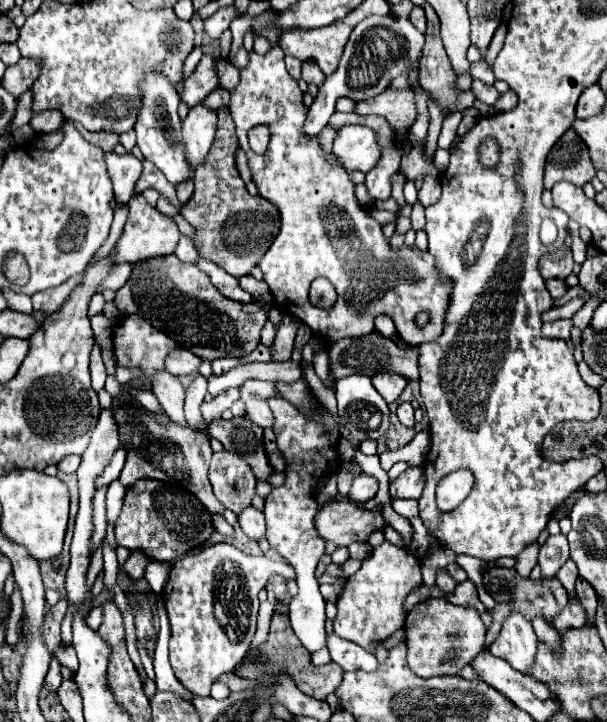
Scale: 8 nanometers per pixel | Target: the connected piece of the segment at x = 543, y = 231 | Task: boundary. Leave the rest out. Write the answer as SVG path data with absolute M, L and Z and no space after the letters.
M546 218L542 221L539 235L542 243L545 245L553 243L556 240L557 230L550 219Z

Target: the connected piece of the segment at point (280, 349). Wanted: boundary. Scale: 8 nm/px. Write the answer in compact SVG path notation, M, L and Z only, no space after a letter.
M286 315L282 325L276 331L276 339L274 345L270 347L272 353L272 361L286 361L292 355L292 345L294 345L294 337L296 337L296 329L298 329L300 321L292 315Z

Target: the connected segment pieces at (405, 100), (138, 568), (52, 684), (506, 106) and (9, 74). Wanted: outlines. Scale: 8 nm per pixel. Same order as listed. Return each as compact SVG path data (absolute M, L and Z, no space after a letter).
M388 87L384 93L380 93L374 99L360 101L360 103L356 101L354 111L358 115L380 115L380 117L384 117L396 135L404 135L406 131L410 131L412 123L418 117L412 87L406 87L406 89Z
M134 549L134 551L130 553L130 557L128 557L128 561L124 563L124 569L130 573L130 577L142 579L142 577L144 577L144 569L146 569L146 565L148 565L150 561L152 561L152 559L148 559L148 555L146 555L144 551Z
M53 656L53 659L50 664L50 668L45 678L45 682L48 685L48 687L50 687L52 691L54 691L54 693L57 693L57 690L63 681L61 675L61 667L62 665L59 663L56 657Z
M510 89L510 91L506 91L502 97L500 97L500 101L496 101L496 111L510 111L510 109L514 109L516 107L516 103L518 103L518 97L516 97L516 93Z
M20 57L18 63L10 65L2 77L2 87L6 91L10 91L14 97L20 97L24 91L28 91L32 87L32 83L38 79L40 75L40 59L32 59L32 57Z

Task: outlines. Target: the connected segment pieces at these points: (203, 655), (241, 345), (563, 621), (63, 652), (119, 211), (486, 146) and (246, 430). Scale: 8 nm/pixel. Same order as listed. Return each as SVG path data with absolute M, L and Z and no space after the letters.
M214 543L200 553L186 553L180 557L172 569L168 583L162 591L164 605L170 617L172 637L170 637L170 663L180 679L180 683L194 695L206 697L210 695L212 683L222 675L236 669L236 665L244 659L250 641L256 631L256 617L258 617L258 591L264 589L268 577L281 574L286 579L295 579L295 571L292 566L283 561L272 561L266 555L262 557L250 557L240 555L236 557L236 547L230 543Z
M176 255L154 257L132 265L130 279L116 291L114 303L122 315L140 315L156 329L168 333L184 349L202 359L242 357L260 343L260 331L268 319L268 309L252 303L232 301L210 283L210 277L192 263L182 263Z
M576 601L574 605L566 605L566 609L556 617L554 627L560 631L560 635L564 635L568 629L584 627L584 621L586 621L586 613L584 613L580 601Z
M58 647L58 651L54 653L58 659L60 659L60 663L64 665L64 667L68 667L70 671L72 671L72 675L76 675L76 669L78 669L78 659L76 659L76 653L74 653L74 649L72 647Z
M114 198L116 203L118 203L118 207L114 209L114 223L112 223L112 229L110 229L110 235L108 235L108 239L106 239L106 243L98 249L98 253L96 253L96 257L94 257L94 261L96 259L100 259L100 257L106 257L108 255L108 251L116 245L116 241L120 239L120 235L122 235L122 229L124 229L124 225L126 225L126 217L128 217L128 205L124 205L124 203L120 203L118 199Z
M492 137L484 139L484 143L480 145L480 163L482 163L482 167L488 167L488 169L496 167L498 165L498 153L500 153L498 143Z
M232 417L230 421L216 419L208 425L208 433L218 439L224 449L244 457L248 465L252 465L258 481L266 481L266 477L272 473L264 451L262 427L248 417Z

